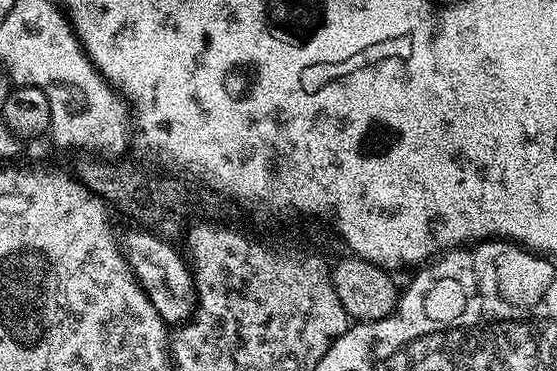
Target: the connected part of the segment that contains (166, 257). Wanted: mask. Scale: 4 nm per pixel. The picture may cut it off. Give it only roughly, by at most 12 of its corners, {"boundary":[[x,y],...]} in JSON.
{"boundary":[[132,225],[120,237],[136,281],[165,324],[196,309],[176,247]]}

